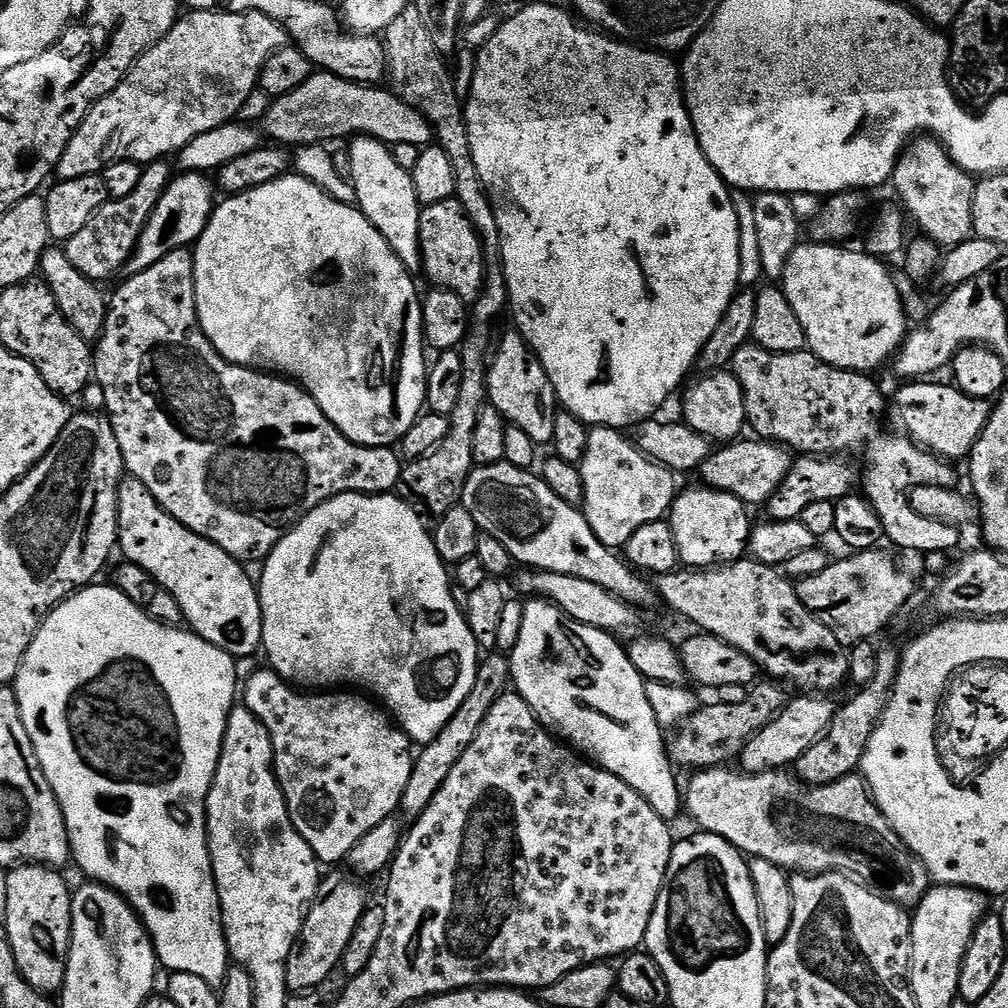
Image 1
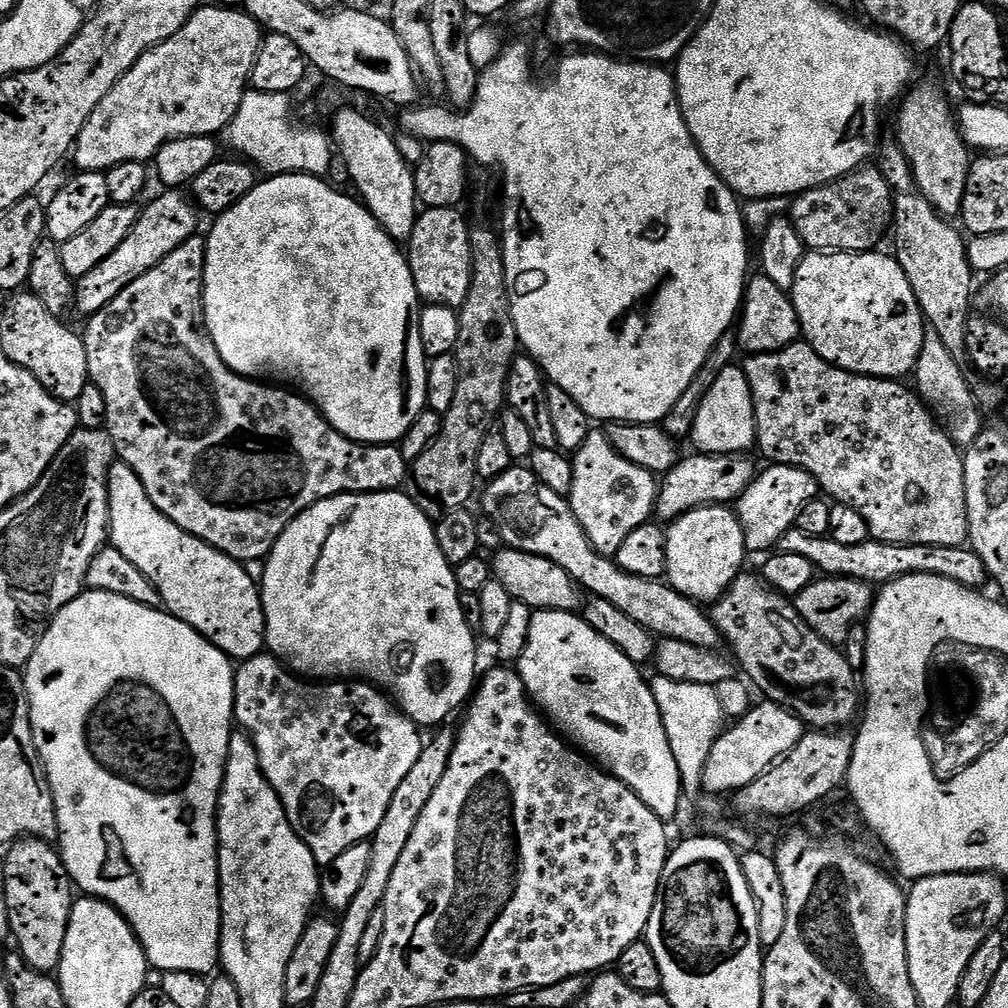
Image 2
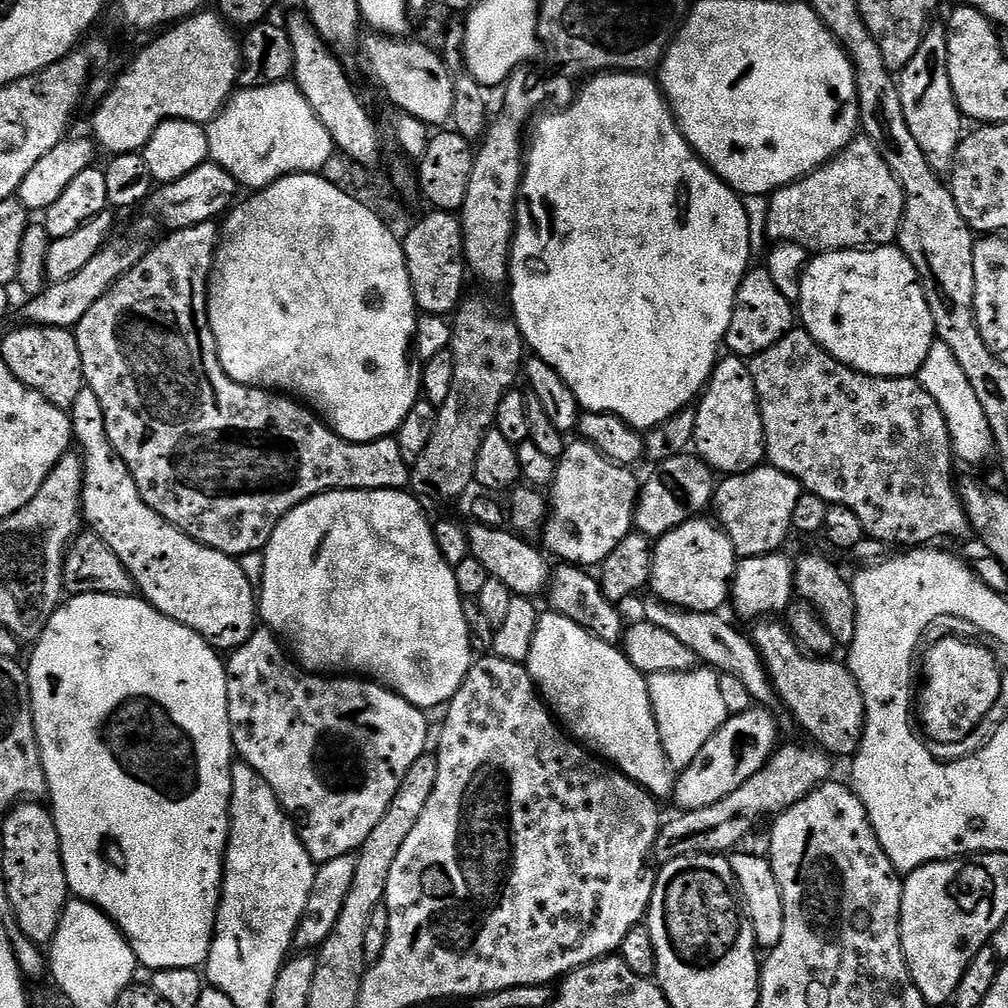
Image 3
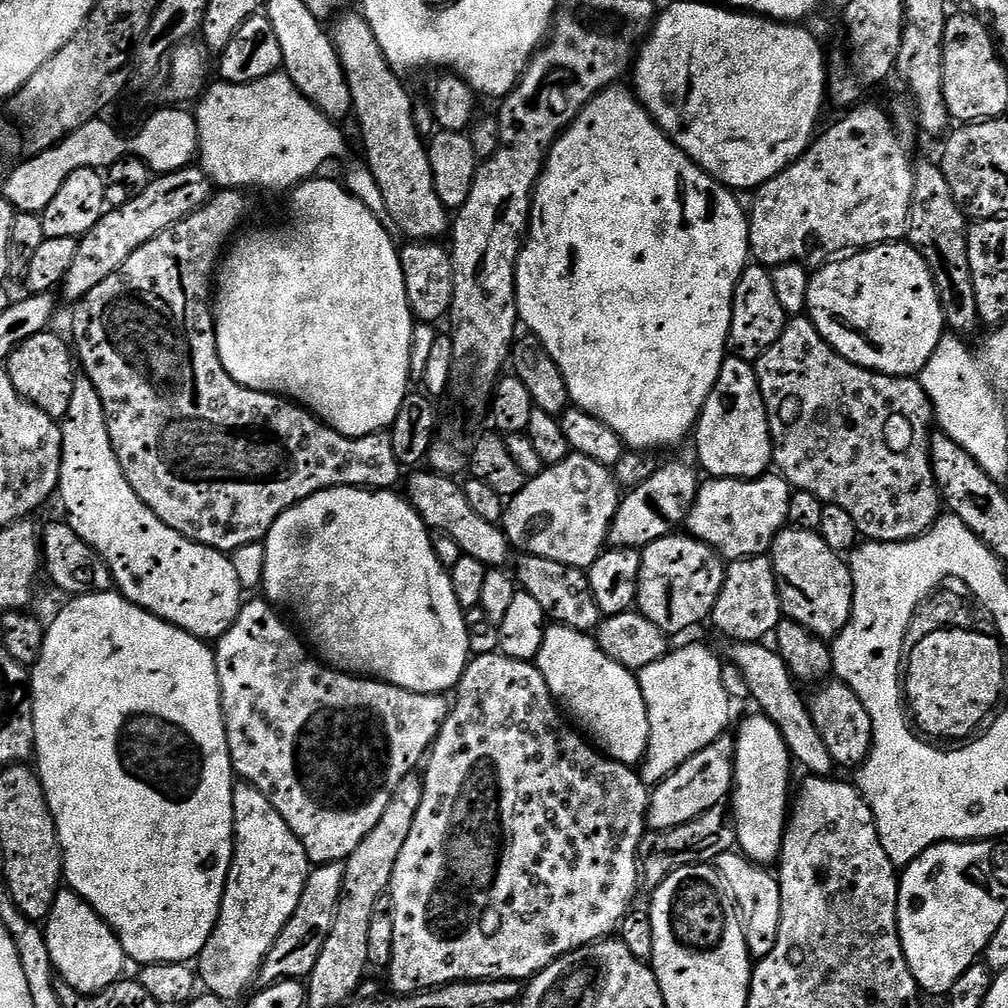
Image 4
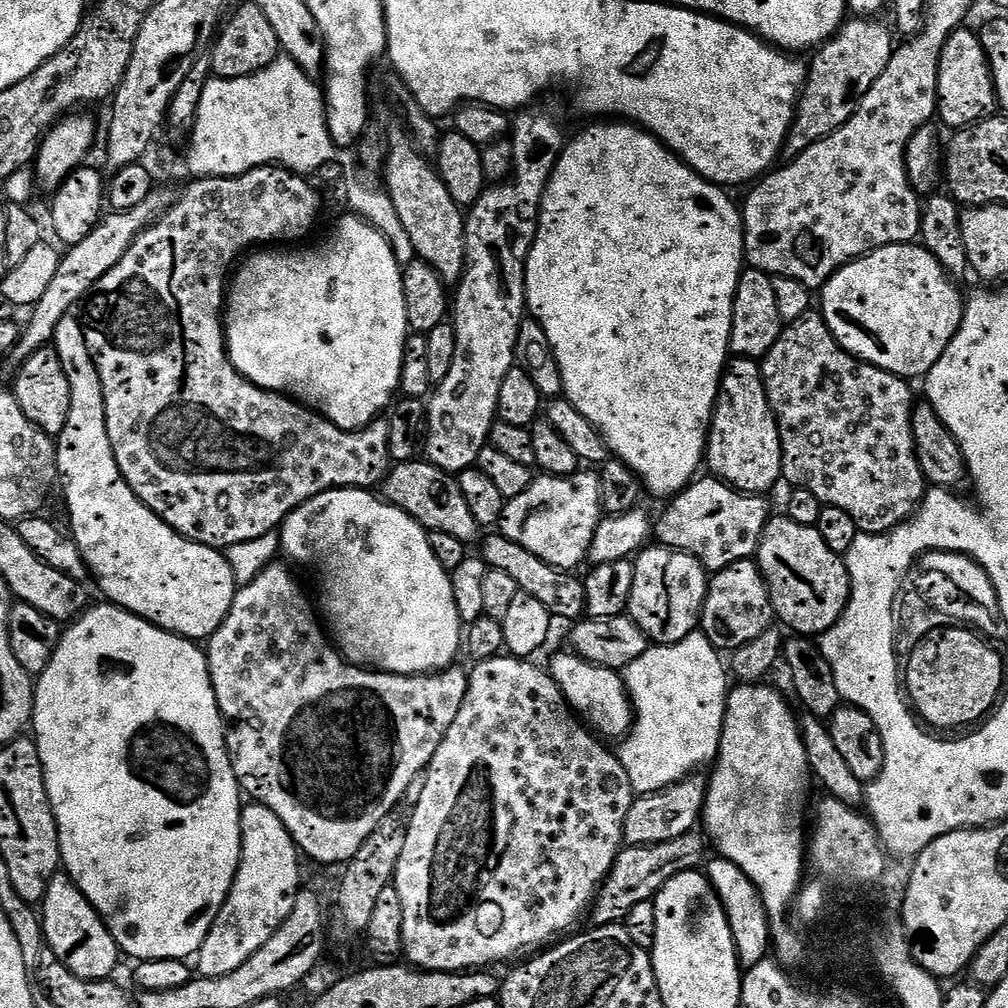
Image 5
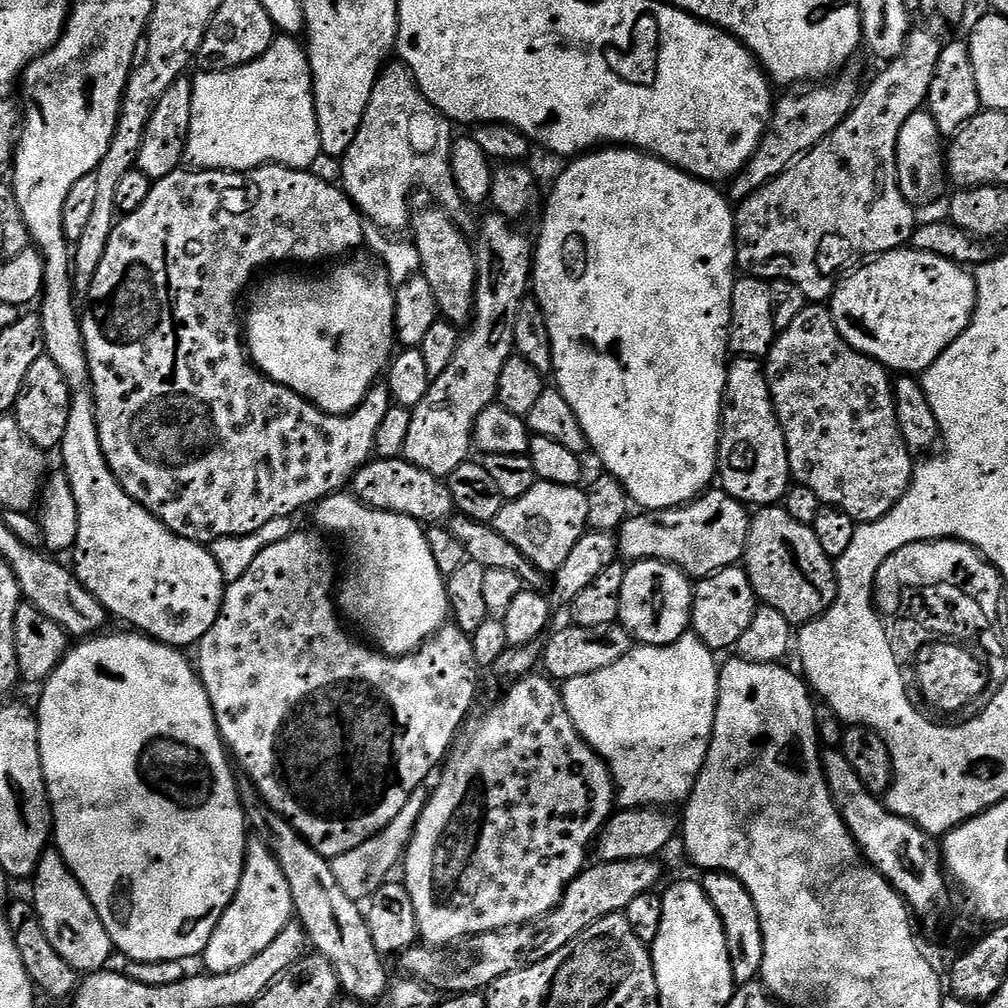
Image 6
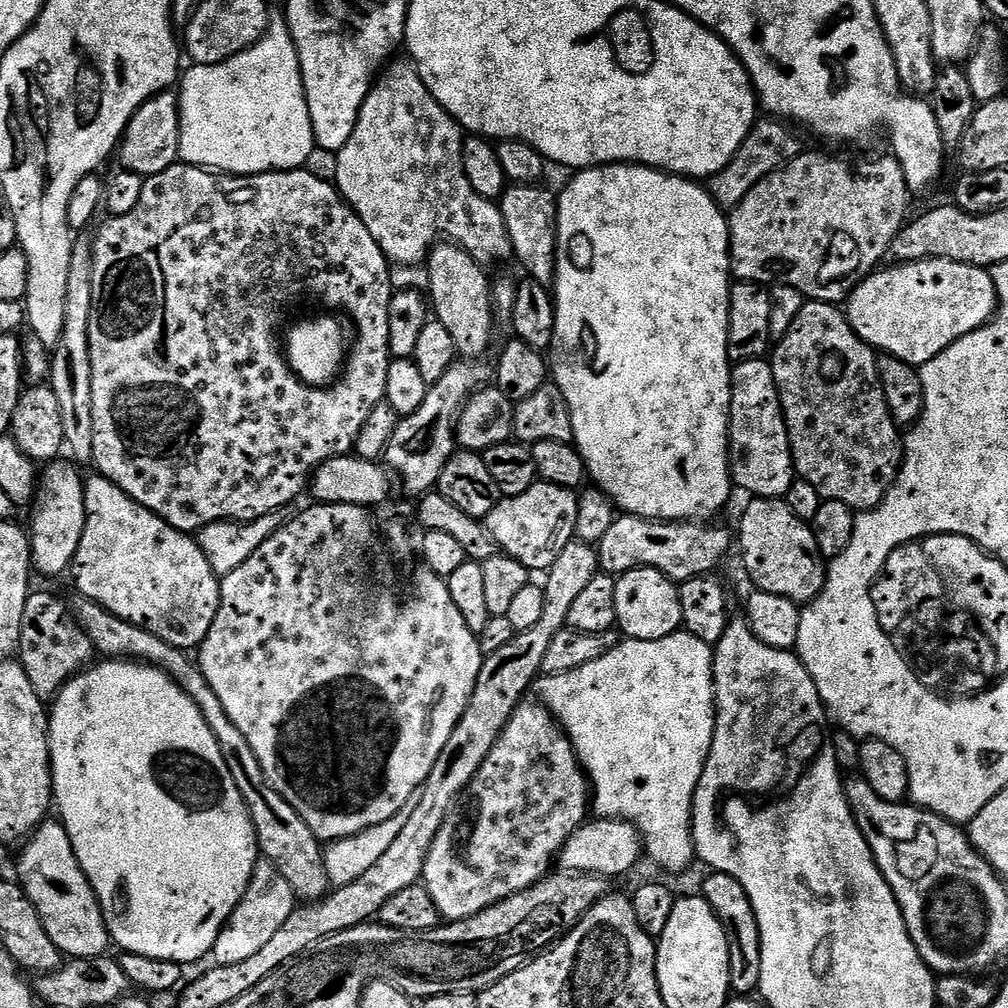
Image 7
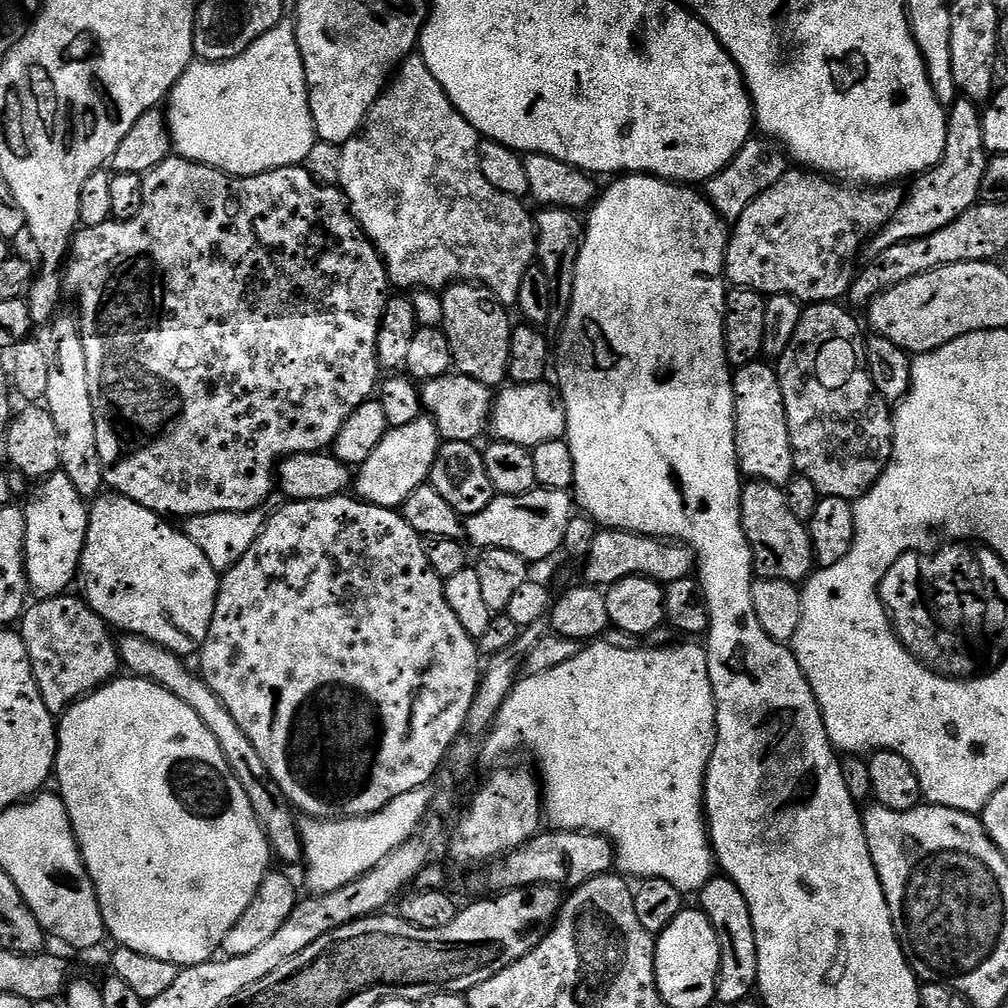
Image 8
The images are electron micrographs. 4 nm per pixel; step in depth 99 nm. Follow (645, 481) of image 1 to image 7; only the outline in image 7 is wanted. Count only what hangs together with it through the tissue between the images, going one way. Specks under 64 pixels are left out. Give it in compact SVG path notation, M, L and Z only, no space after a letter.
M538 482L530 486L526 494L514 497L515 503L524 508L512 508L511 499L501 499L496 510L484 517L482 523L503 555L522 562L522 566L533 573L544 574L554 558L558 558L558 554L562 554L564 547L574 539L579 508L577 497L573 489Z

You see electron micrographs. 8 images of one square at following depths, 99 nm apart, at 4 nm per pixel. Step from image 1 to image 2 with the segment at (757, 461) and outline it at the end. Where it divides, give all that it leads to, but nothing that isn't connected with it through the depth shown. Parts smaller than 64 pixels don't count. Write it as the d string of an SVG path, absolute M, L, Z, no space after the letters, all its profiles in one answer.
M711 454L695 455L696 456L685 455L683 458L677 460L676 465L674 465L669 472L663 473L656 493L655 510L655 515L657 517L661 516L661 518L659 517L661 521L671 522L690 510L705 508L707 504L731 505L743 494L746 486L750 486L750 482L756 477L758 471L758 465L751 460L751 455L748 454L737 454L734 456L714 456Z

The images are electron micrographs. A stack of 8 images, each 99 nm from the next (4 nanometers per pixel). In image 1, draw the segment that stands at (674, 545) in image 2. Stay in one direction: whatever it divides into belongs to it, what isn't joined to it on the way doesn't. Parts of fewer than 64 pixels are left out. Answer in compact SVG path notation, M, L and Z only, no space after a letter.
M707 486L688 488L672 501L670 523L674 542L678 542L680 564L692 570L703 570L732 563L748 552L748 539L752 537L753 521L748 521L749 505L734 494L719 492Z

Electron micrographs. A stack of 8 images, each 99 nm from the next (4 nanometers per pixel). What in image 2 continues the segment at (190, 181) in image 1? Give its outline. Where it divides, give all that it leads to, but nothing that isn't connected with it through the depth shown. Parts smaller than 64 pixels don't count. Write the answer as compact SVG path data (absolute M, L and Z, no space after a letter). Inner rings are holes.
M164 190L157 200L152 200L148 205L143 205L138 222L130 234L126 234L126 242L110 254L110 258L102 261L102 266L94 266L90 274L79 277L76 284L76 298L74 301L75 311L80 311L84 318L92 316L102 306L114 302L134 278L142 278L146 270L154 270L166 254L174 254L182 242L186 242L191 236L197 235L196 212L198 208L195 203L183 191ZM184 193L184 196L183 194Z

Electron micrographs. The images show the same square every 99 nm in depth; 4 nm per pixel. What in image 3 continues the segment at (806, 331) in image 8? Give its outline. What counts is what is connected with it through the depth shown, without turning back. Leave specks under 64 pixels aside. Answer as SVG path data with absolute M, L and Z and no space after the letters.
M800 326L793 327L792 331L787 332L779 342L770 346L770 350L751 357L750 367L764 423L764 455L771 467L790 474L799 482L803 491L818 494L818 498L825 500L828 505L837 504L846 506L846 510L854 510L854 514L858 514L858 522L862 522L865 537L869 540L880 540L886 546L901 544L901 549L911 550L940 542L943 536L969 535L970 525L960 501L958 480L957 477L952 477L954 453L950 430L946 426L942 410L938 410L938 402L930 398L928 391L920 385L919 379L867 376L864 372L838 362L821 344L814 342L811 334Z

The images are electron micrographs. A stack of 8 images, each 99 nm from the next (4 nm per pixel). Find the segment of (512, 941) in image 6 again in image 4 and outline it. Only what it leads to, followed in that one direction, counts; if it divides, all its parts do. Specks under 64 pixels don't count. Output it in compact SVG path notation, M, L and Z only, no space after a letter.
M723 807L706 810L706 814L665 832L649 831L642 838L638 853L643 887L655 890L659 884L666 882L670 874L674 874L674 870L682 870L682 866L691 864L712 864L718 854L733 851L736 847L736 826Z

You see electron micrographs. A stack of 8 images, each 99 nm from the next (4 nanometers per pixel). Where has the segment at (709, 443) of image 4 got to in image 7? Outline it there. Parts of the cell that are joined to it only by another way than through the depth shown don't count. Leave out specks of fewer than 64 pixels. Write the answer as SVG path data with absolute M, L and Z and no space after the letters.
M767 359L747 360L741 364L736 364L732 369L732 397L730 398L730 406L728 407L728 471L732 474L732 483L737 489L740 488L752 498L783 498L790 490L794 479L794 469L792 466L792 447L790 446L790 438L788 437L788 427L784 421L784 411L780 405L780 395L776 389L774 382L774 370L771 363Z

